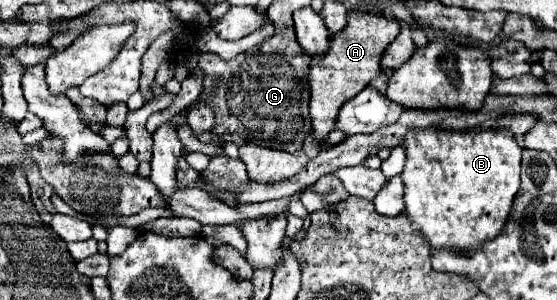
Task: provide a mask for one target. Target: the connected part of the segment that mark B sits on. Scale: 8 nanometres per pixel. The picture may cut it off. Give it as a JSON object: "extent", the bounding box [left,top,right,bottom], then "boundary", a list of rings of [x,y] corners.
{"extent":[402,128,522,250],"boundary":[[[416,128],[402,140],[406,166],[402,170],[406,214],[432,248],[474,250],[502,232],[512,200],[520,188],[522,146],[508,128],[458,132]]]}

